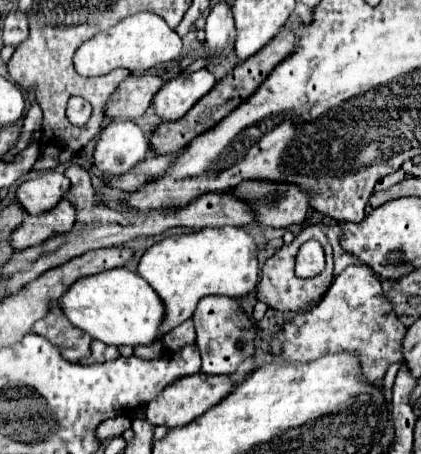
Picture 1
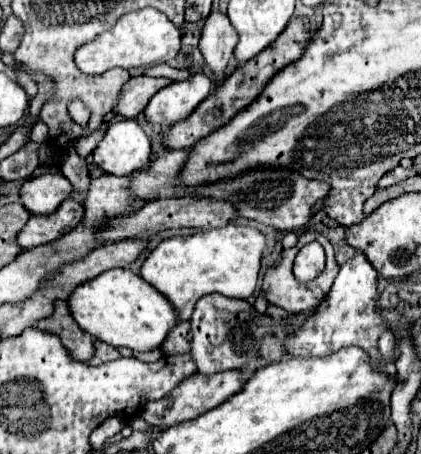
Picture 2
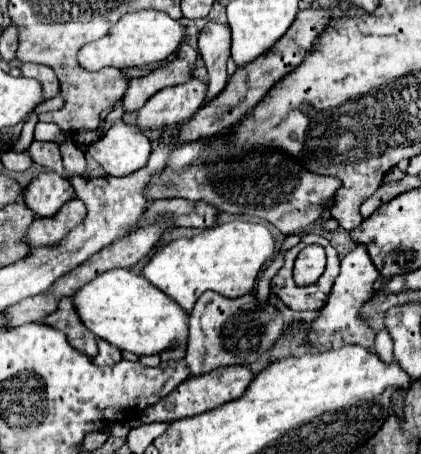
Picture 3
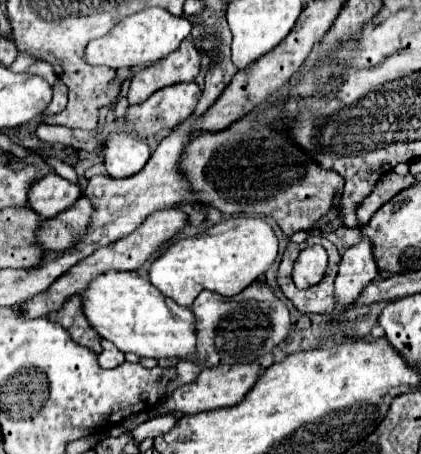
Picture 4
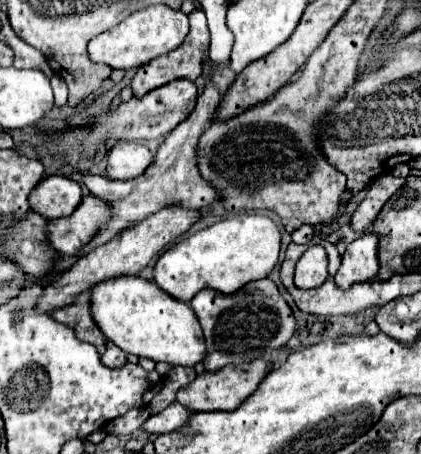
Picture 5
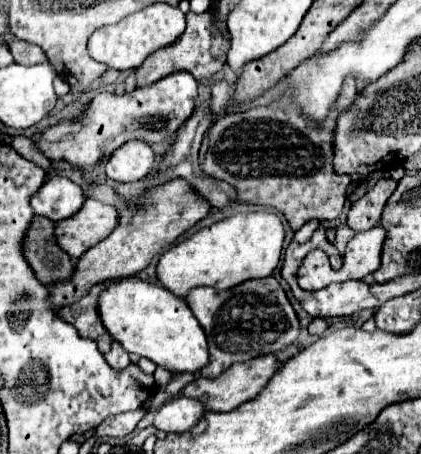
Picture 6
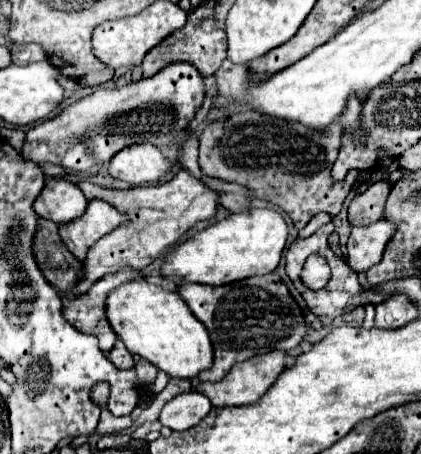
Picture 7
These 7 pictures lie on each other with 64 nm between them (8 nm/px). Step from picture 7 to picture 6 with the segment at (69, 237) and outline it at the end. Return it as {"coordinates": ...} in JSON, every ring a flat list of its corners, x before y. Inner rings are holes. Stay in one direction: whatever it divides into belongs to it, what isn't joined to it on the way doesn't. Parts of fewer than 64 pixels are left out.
{"coordinates":[[86,198,86,202,82,204,82,208,74,216,70,216,70,218,60,220,60,222,54,224,54,234,56,234,58,246,64,252,68,252,70,258,76,260,88,248,92,248,94,244,98,244,100,240,104,240,112,232,112,228,116,228,116,224,118,224,118,212,116,212,114,206,104,204,100,200,94,200,94,198]]}

